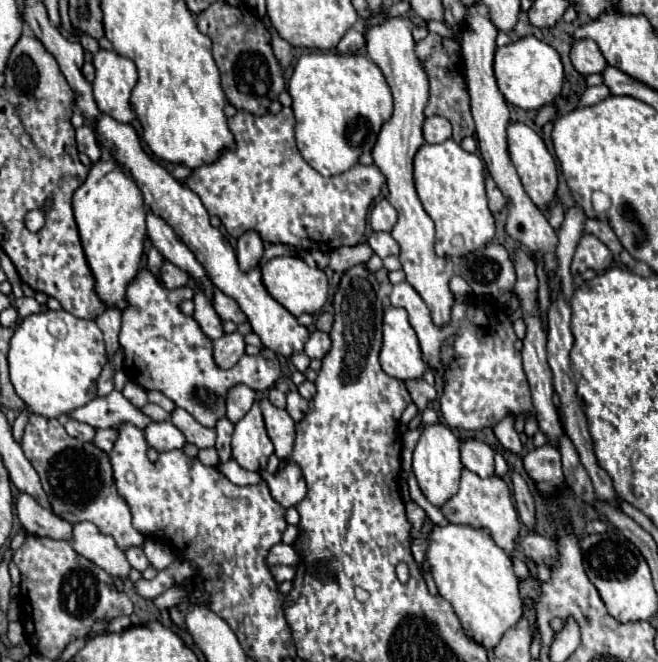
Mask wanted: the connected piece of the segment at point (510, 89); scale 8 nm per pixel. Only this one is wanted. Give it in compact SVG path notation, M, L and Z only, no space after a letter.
M535 36L517 38L515 42L497 48L495 52L495 78L505 100L523 110L539 110L551 104L563 86L563 62L555 48L537 40Z

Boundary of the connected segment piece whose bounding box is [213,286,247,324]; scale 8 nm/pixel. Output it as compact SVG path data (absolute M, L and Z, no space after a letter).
M213 286L213 308L215 308L215 312L221 316L221 320L231 320L231 322L235 322L235 324L247 320L245 314L241 312L241 308L235 304L235 300L229 298L229 296L225 296L225 294L223 294L219 288L215 288L215 286Z

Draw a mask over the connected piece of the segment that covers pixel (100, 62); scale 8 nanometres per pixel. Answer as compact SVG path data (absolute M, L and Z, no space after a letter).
M99 50L93 56L93 64L97 70L93 96L99 110L117 122L133 122L135 110L131 108L129 96L137 84L135 64L113 50Z

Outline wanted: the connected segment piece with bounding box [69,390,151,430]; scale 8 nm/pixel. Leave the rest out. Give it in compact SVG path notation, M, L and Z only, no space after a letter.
M113 390L105 398L93 398L85 406L69 414L77 422L85 422L93 428L117 428L117 422L133 422L137 428L145 428L151 418L141 414L121 392Z

